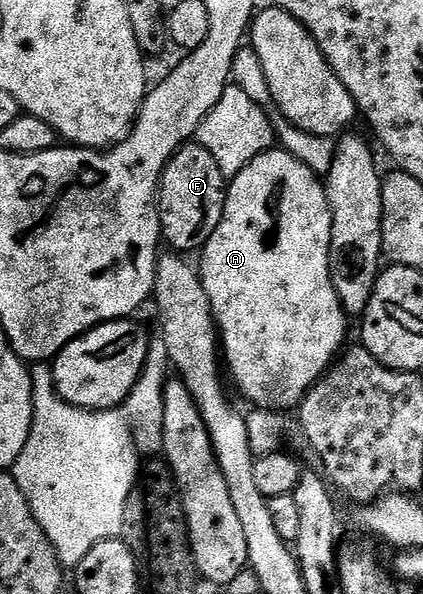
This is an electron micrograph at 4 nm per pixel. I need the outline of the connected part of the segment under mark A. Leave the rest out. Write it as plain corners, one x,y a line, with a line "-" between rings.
274,148
251,160
228,183
223,220
200,251
199,273
217,322
224,365
228,373
233,373
242,396
254,402
254,407
274,412
300,407
305,394
346,345
347,315
329,275
332,223
322,179
283,149

